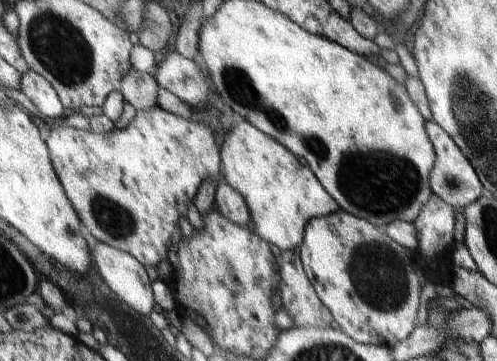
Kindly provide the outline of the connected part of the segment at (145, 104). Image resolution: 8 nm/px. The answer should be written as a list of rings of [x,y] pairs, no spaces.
[[[132,68],[120,81],[118,93],[136,110],[150,111],[158,106],[158,87],[152,75]]]

